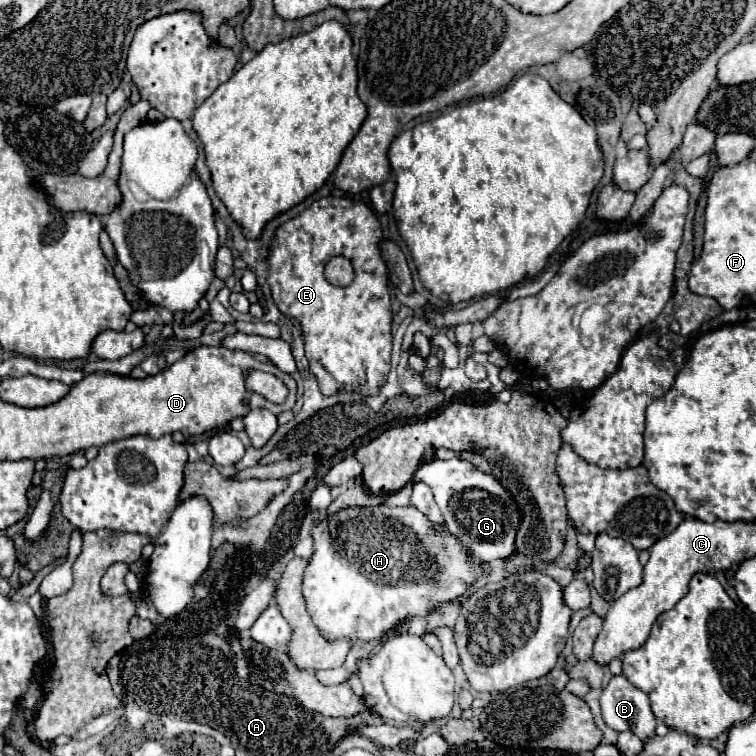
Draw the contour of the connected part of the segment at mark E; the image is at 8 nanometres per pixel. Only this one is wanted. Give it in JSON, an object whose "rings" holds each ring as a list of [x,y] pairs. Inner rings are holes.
{"rings":[[[328,196],[314,202],[298,218],[280,226],[274,236],[270,256],[270,276],[268,276],[272,298],[284,316],[296,318],[300,322],[306,344],[306,356],[310,360],[310,372],[314,372],[320,390],[324,394],[340,392],[346,386],[362,386],[360,388],[362,394],[376,394],[380,384],[384,384],[386,374],[390,372],[392,312],[386,282],[386,266],[378,250],[380,240],[382,240],[382,228],[374,212],[364,202],[356,202],[348,196],[342,198]],[[332,256],[346,256],[352,260],[356,268],[356,278],[348,288],[332,286],[324,278],[324,264]]]}

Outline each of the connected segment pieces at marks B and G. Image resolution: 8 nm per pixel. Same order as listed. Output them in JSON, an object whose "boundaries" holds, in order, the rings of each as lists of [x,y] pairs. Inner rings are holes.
{"boundaries":[[[[612,676],[612,680],[608,682],[608,686],[602,692],[600,698],[600,706],[602,706],[602,716],[604,722],[616,730],[616,732],[634,732],[640,740],[648,740],[654,736],[654,726],[656,726],[656,718],[650,710],[650,702],[648,702],[648,694],[644,694],[642,690],[638,690],[636,686],[632,686],[628,682],[626,676]]],[[[462,458],[432,460],[428,464],[422,464],[414,474],[414,480],[390,494],[384,503],[389,507],[409,505],[413,483],[416,480],[422,480],[430,486],[434,500],[446,518],[448,532],[464,544],[472,560],[492,562],[498,558],[510,558],[514,554],[522,514],[512,494],[492,474],[480,472],[476,466],[472,466],[472,462]]]]}

